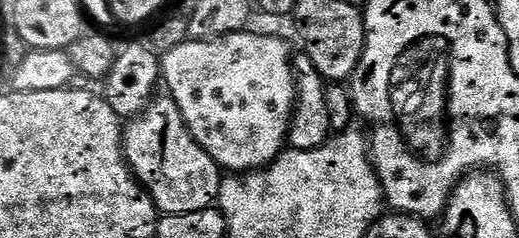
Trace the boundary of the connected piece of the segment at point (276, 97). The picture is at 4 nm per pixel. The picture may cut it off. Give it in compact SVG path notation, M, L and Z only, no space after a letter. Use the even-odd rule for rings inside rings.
M242 31L240 33L228 33L222 37L212 37L209 41L198 41L190 39L184 41L179 47L167 51L160 58L161 62L161 79L168 96L172 97L175 107L179 107L179 115L183 115L183 123L187 123L189 134L215 159L215 163L220 165L222 170L228 171L233 175L240 175L255 169L264 169L286 148L287 138L289 135L289 118L291 110L295 104L295 78L291 68L291 52L289 45L281 37L272 37L269 33L249 33Z

